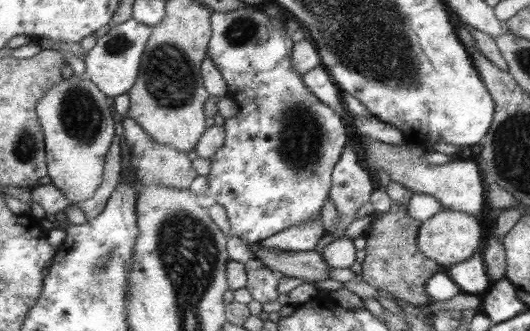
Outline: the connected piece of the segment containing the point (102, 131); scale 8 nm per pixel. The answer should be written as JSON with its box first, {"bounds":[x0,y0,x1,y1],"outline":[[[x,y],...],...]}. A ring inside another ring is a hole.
{"bounds":[35,74,114,205],"outline":[[[72,74],[68,80],[60,80],[60,83],[48,90],[48,93],[44,93],[44,97],[35,104],[35,111],[39,117],[39,125],[43,128],[46,167],[50,184],[61,192],[70,205],[76,205],[78,202],[92,198],[98,185],[102,182],[104,157],[112,142],[114,130],[113,110],[111,104],[107,102],[107,97],[84,76]]]}

